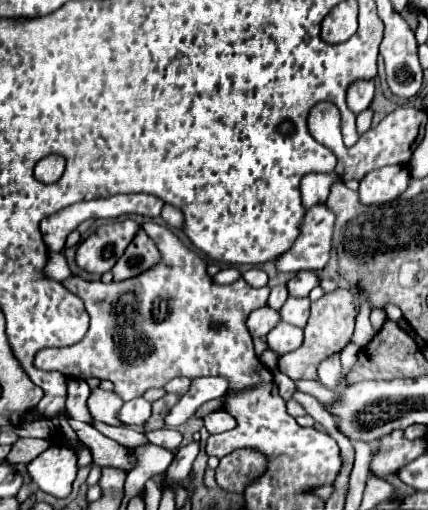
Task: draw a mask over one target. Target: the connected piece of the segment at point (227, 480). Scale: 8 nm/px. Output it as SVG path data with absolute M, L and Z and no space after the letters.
M238 449L220 459L216 481L222 489L242 493L254 479L262 477L268 459L256 449Z

